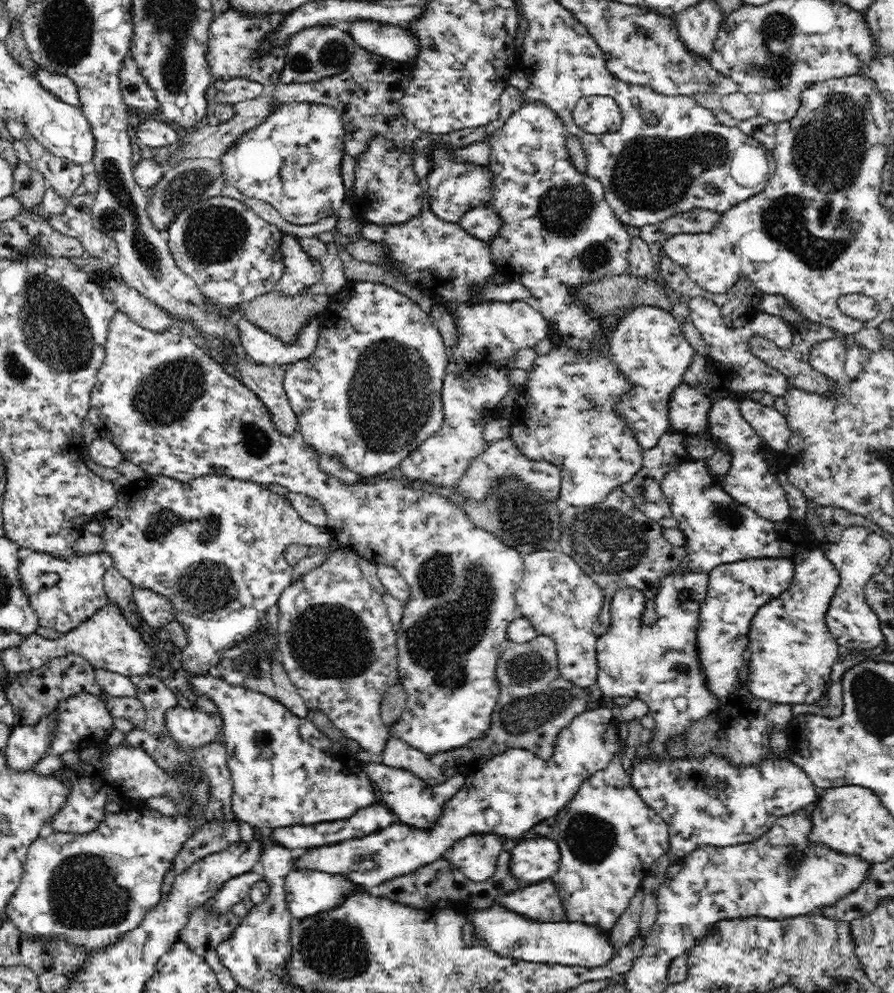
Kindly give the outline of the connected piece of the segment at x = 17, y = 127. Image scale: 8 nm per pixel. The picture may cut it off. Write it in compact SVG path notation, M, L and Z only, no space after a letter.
M9 120L7 129L15 140L22 141L28 147L32 157L30 165L45 176L48 186L62 198L68 201L81 191L82 165L48 152L23 124Z

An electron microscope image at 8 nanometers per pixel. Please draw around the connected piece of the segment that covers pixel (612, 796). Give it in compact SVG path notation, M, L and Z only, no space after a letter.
M620 748L620 752L613 756L612 762L604 770L588 778L557 818L560 832L556 842L562 857L558 872L549 879L558 889L558 896L562 897L565 920L598 926L606 936L612 933L615 922L628 908L636 890L641 888L642 880L650 874L654 860L670 854L668 825L633 788L629 770L620 761L622 753Z

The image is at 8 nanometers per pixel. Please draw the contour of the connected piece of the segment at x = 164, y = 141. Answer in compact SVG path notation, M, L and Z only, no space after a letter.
M146 118L135 131L139 138L138 142L146 151L168 146L168 144L175 147L180 142L180 137L178 137L174 126L158 119Z

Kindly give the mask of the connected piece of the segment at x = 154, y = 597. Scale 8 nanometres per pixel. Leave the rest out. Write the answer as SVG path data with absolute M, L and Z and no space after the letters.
M133 585L134 609L142 617L142 620L154 630L160 631L168 622L174 622L174 609L170 601L162 594L155 593L150 589L138 588Z

